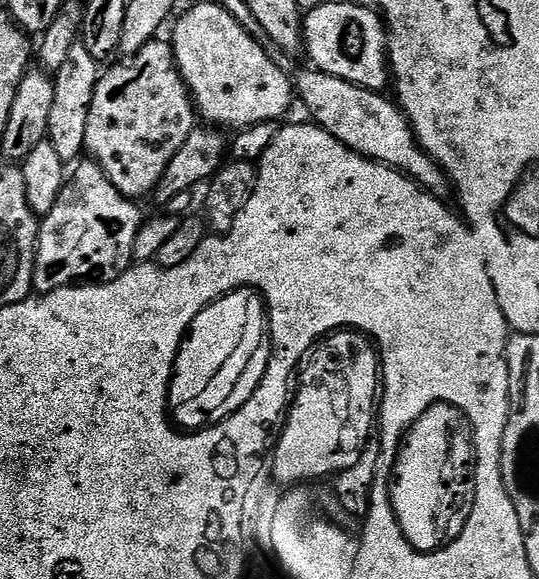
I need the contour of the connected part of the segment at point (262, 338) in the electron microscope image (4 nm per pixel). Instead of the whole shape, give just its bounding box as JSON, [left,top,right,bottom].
[168,286,269,430]

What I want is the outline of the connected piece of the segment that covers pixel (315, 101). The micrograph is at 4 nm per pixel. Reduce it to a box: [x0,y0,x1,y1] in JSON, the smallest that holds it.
[294,70,450,194]

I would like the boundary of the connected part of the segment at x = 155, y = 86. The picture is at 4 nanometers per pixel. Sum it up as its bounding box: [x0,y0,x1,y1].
[82,38,198,198]

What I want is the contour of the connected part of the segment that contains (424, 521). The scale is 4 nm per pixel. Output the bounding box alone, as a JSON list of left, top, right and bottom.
[390,404,476,552]

